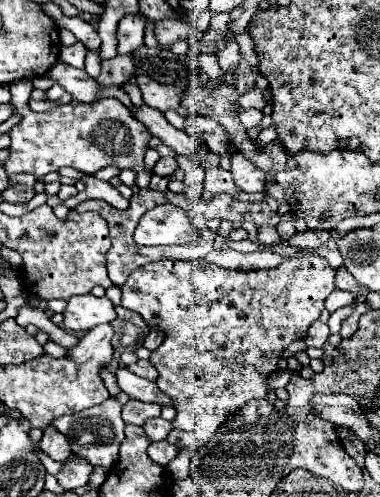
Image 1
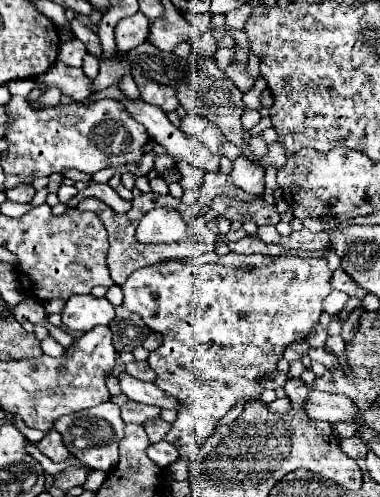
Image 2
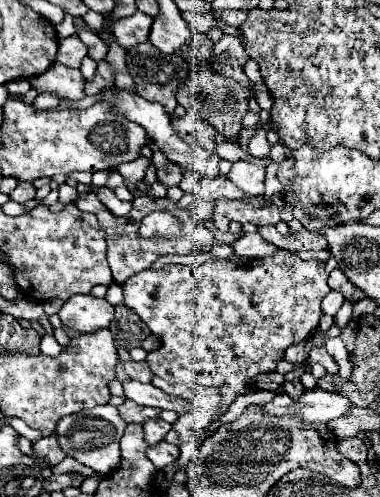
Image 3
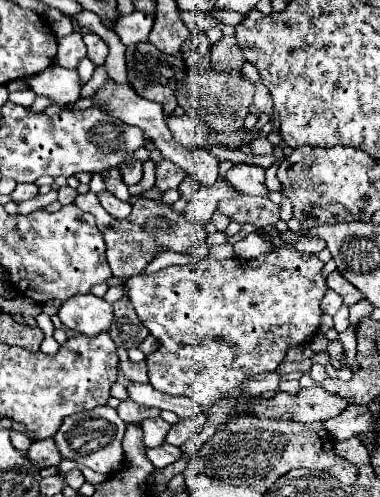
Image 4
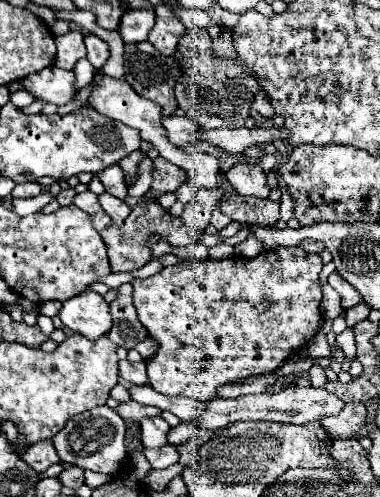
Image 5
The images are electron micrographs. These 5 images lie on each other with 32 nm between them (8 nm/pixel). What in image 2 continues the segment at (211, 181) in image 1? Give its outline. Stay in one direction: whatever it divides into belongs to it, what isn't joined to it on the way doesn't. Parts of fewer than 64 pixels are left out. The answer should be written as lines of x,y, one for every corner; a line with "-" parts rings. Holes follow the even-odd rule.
210,172
204,176
204,182
202,182
202,190
200,190
200,204
208,206
212,202
214,196
218,194
226,194
230,198
236,198
236,200
256,200
260,196
252,196
252,194
244,194
240,188
234,186
230,174
224,174
224,172

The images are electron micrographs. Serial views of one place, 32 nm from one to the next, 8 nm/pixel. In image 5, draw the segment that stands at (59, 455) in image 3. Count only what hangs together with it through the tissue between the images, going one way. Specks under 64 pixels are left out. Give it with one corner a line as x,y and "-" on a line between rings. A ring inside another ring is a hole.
42,440
42,442
32,444
32,446
22,454
22,458
24,458
36,472
44,472
48,466
60,464
60,458
56,456
56,450
54,450
52,440

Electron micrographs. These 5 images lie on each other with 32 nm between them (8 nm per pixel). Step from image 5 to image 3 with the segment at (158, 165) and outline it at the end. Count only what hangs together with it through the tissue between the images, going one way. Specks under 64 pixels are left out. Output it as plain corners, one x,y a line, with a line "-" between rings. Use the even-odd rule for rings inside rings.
168,164
166,168
160,168
158,170
158,180
164,184
164,186
174,186
174,184
180,184
180,166
178,164

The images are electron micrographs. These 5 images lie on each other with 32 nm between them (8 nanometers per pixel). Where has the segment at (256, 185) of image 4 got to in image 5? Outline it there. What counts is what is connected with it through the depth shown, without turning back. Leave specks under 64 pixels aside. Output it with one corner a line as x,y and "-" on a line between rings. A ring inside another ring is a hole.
236,164
226,172
226,180
242,196
268,198
268,194
270,194
270,188
266,184
266,174
258,166

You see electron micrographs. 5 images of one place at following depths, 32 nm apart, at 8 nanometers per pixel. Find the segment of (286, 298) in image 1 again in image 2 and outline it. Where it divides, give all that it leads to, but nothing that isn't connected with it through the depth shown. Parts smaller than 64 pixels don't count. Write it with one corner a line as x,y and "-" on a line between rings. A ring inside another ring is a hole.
280,256
274,264
252,270
224,268
218,264
194,266
190,262
166,260
132,272
122,286
122,304
138,312
150,330
164,336
160,348
150,352
148,364
158,374
154,384
182,404
180,410
183,411
177,414
165,440
177,447
194,443
194,440
201,446
235,404
258,398
264,392
260,376
274,372
286,346
304,340
308,330
318,322
324,310
322,302
332,292
330,282
332,270
326,258
316,256

